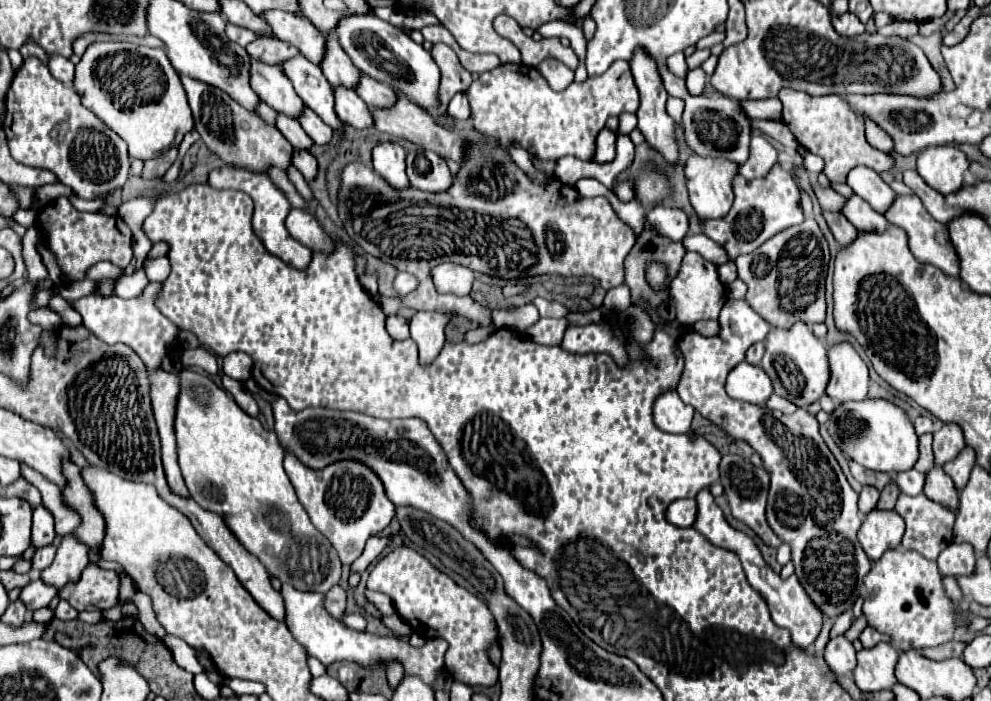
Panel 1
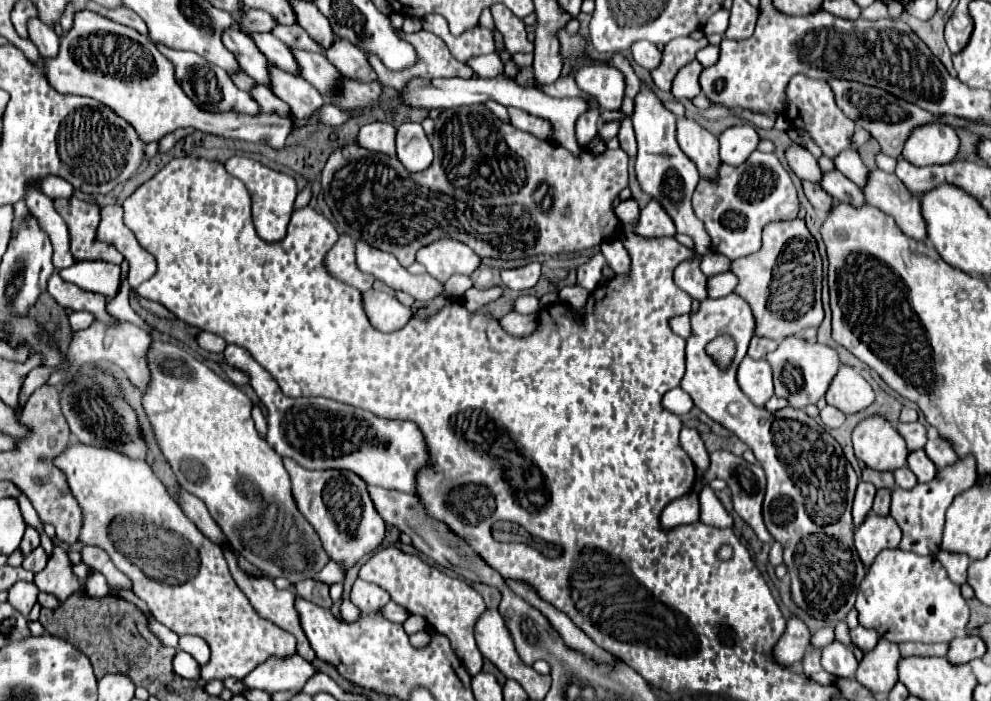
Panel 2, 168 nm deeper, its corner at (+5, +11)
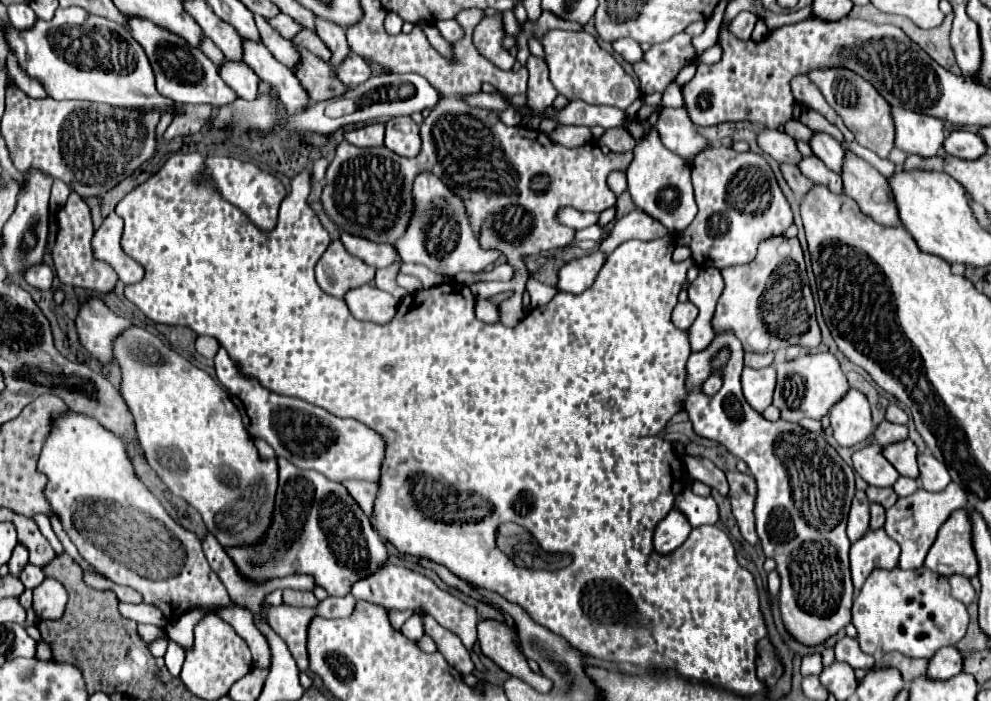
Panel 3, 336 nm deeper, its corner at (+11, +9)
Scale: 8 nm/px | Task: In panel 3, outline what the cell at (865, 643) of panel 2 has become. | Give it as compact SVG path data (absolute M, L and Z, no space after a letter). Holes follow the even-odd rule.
M843 637L835 645L835 659L851 665L853 669L871 669L875 663L871 655L861 651L861 647L857 645L857 639L851 639L851 637Z

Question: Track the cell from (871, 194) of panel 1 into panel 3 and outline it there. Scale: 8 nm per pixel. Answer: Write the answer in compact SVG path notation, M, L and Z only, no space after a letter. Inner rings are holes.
M813 133L809 145L811 145L811 151L813 151L831 171L839 173L841 161L843 161L843 157L845 157L845 151L843 151L843 147L839 145L839 141L835 141L835 139L833 139L831 135L827 135L827 133Z

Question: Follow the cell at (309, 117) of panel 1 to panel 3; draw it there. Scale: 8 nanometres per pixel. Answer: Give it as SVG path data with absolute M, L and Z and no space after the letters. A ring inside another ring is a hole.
M243 39L243 61L257 73L261 81L267 81L279 91L281 101L287 105L289 113L301 111L307 105L307 93L301 89L301 83L293 71L281 65L261 41Z

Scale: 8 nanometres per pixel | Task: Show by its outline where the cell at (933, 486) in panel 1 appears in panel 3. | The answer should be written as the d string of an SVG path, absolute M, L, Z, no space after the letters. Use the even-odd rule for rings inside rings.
M903 439L903 441L897 441L897 443L885 445L883 455L901 475L907 475L907 477L913 477L913 479L919 477L917 447L911 439Z

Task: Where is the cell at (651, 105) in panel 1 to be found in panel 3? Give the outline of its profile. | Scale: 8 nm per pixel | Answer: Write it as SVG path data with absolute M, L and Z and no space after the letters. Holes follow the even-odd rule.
M649 129L643 141L637 143L633 149L635 157L627 169L627 181L629 181L629 193L637 209L645 211L659 223L663 223L671 233L683 231L697 215L697 205L693 199L693 187L691 187L691 167L685 159L677 157L669 149L661 145L661 139L657 137L655 129Z

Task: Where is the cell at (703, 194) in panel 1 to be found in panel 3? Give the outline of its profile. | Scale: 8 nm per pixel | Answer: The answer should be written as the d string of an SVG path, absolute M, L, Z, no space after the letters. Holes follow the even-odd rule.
M683 107L661 109L655 129L659 133L661 143L687 161L691 161L707 145L707 139L697 133L693 121L689 121L689 115Z

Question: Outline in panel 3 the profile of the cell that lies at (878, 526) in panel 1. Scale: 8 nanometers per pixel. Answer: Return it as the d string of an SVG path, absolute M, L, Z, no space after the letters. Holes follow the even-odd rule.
M885 529L869 531L861 541L851 545L851 577L855 595L861 591L865 579L873 569L895 569L901 549L889 539Z

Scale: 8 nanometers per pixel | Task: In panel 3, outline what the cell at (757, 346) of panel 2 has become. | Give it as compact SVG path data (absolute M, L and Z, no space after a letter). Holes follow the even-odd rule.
M745 353L745 365L753 369L769 367L773 363L773 353Z

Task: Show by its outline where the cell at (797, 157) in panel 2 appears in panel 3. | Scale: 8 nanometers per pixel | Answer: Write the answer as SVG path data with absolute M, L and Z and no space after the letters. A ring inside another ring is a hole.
M763 127L757 131L757 143L767 155L771 155L779 163L797 165L801 161L801 153L795 147L795 139L789 137L785 131Z

